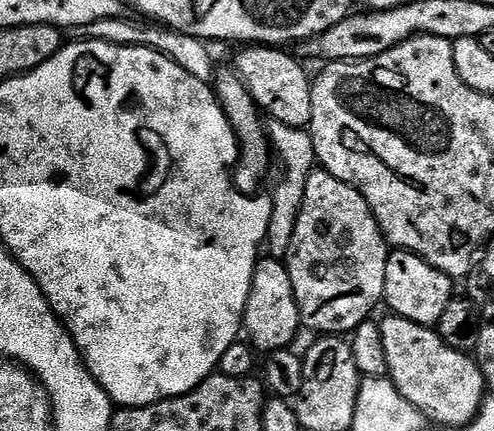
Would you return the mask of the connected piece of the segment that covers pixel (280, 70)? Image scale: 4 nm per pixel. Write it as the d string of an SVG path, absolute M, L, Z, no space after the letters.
M255 45L240 49L243 50L236 55L233 69L242 78L260 110L272 122L294 129L307 129L313 119L313 77L307 74L306 67L302 65L304 62L298 56L290 57L287 54L290 52L283 47Z

